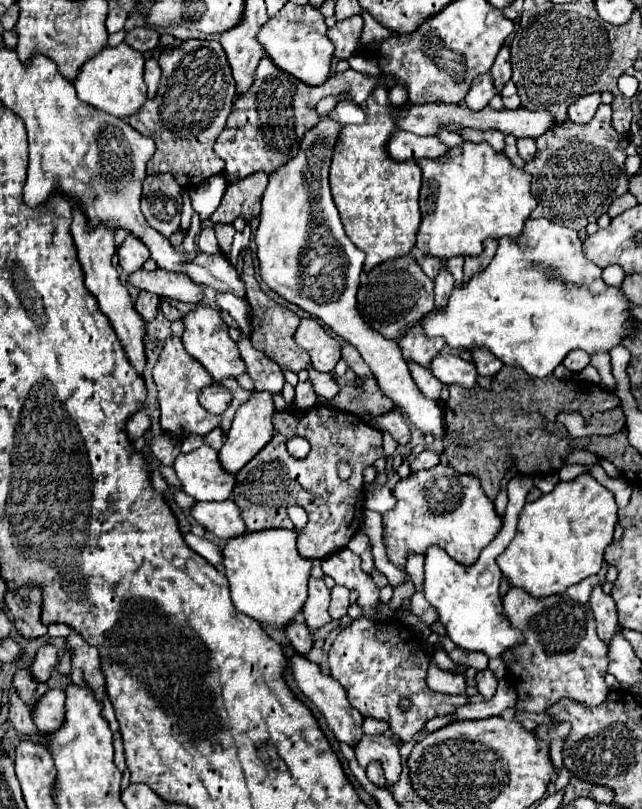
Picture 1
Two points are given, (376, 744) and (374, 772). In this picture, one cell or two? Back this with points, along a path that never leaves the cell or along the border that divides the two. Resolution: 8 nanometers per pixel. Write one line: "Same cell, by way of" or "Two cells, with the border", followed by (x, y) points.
Two cells, with the border (365, 768), (367, 768), (367, 765), (369, 765), (369, 763), (372, 763), (373, 761), (381, 762), (387, 786)

